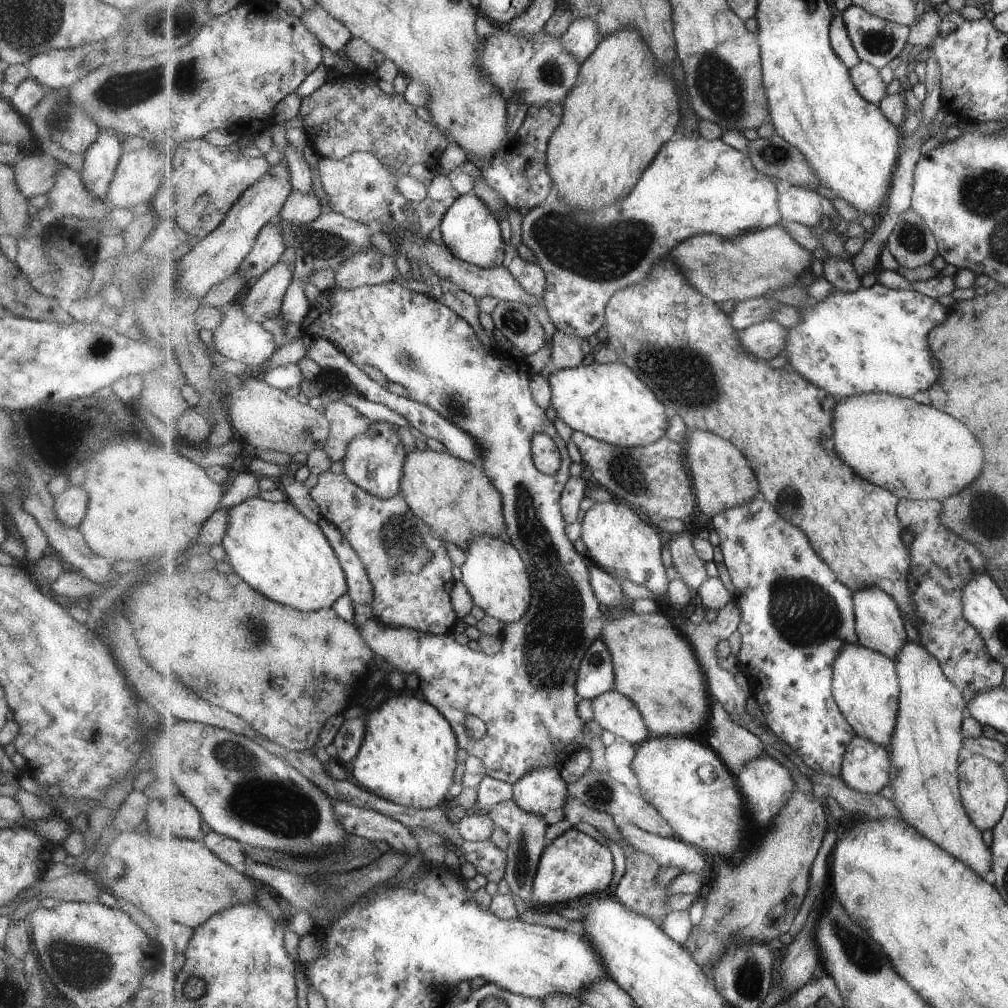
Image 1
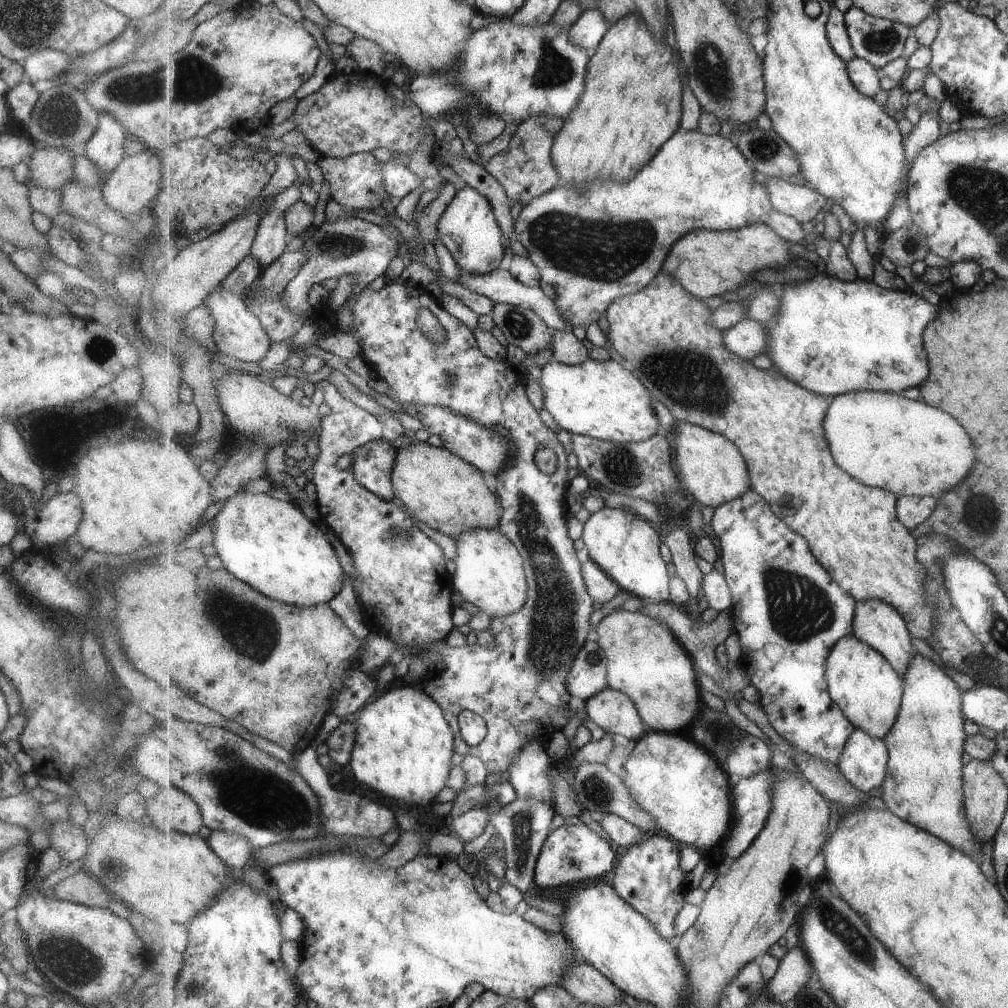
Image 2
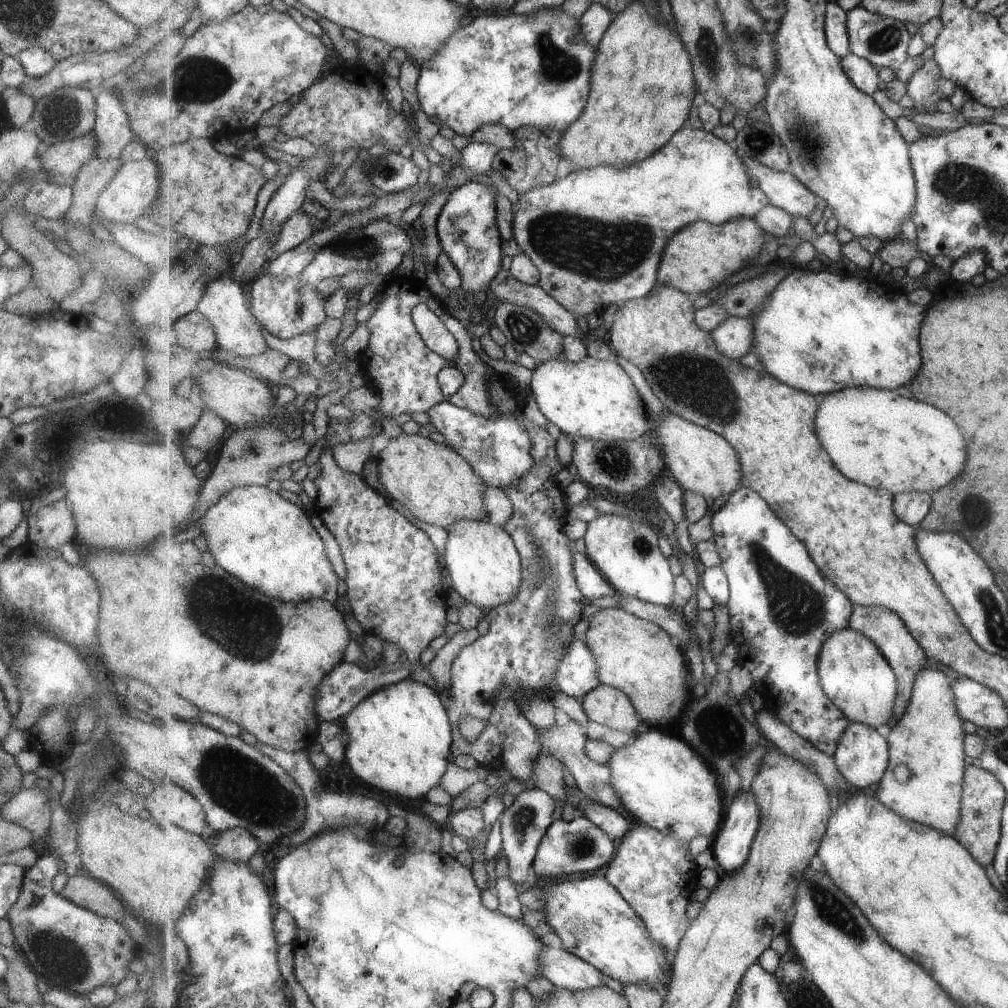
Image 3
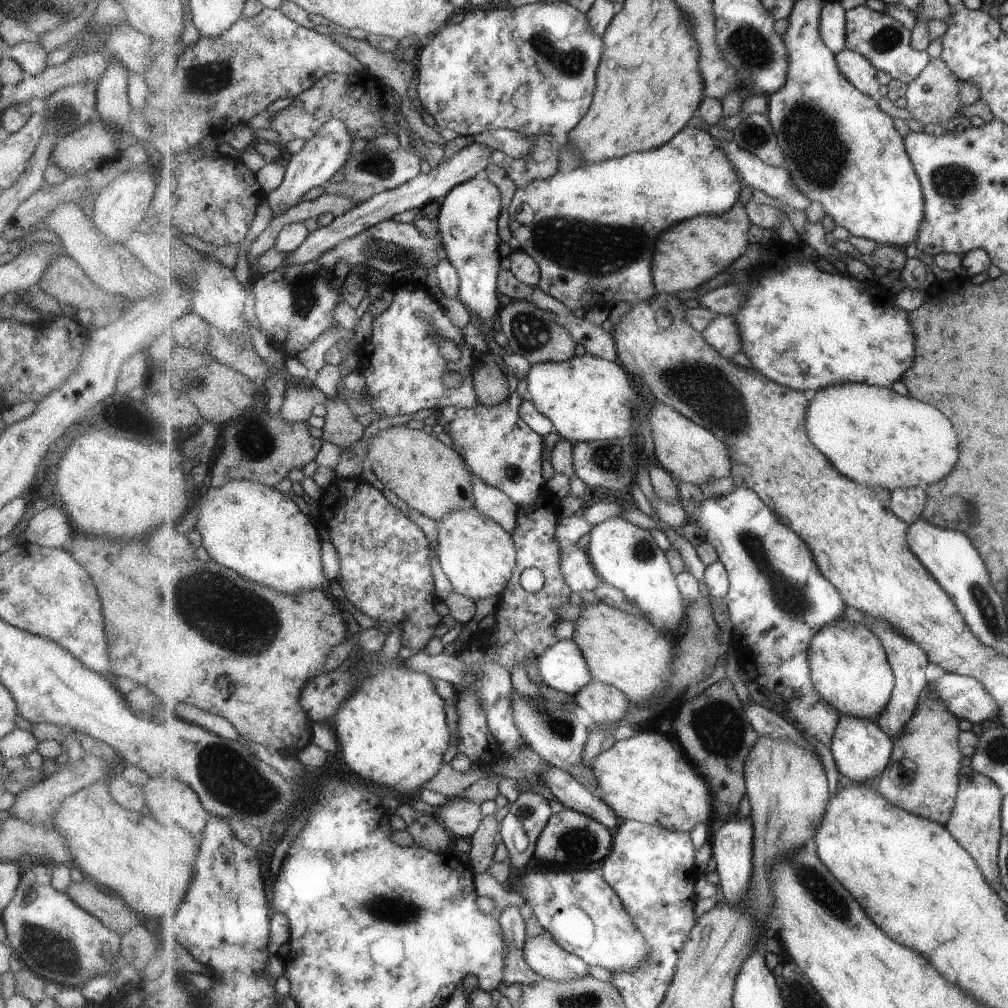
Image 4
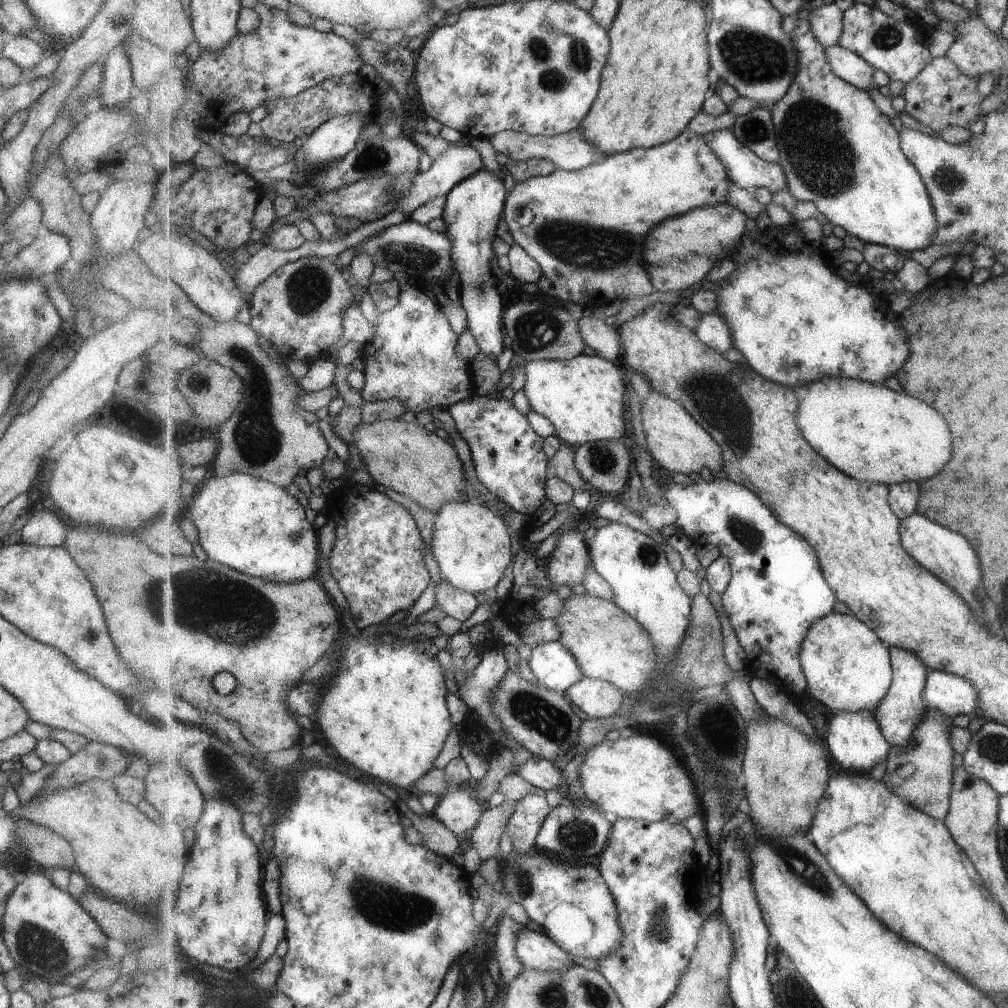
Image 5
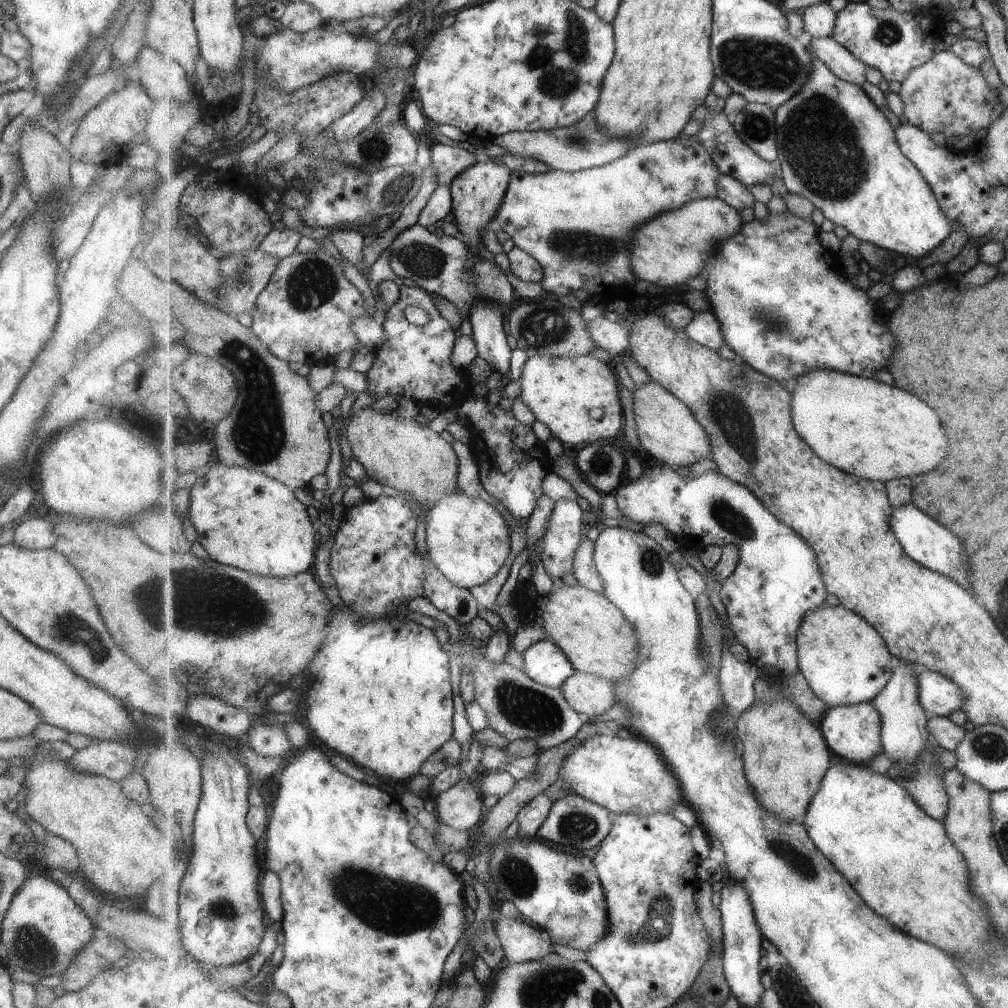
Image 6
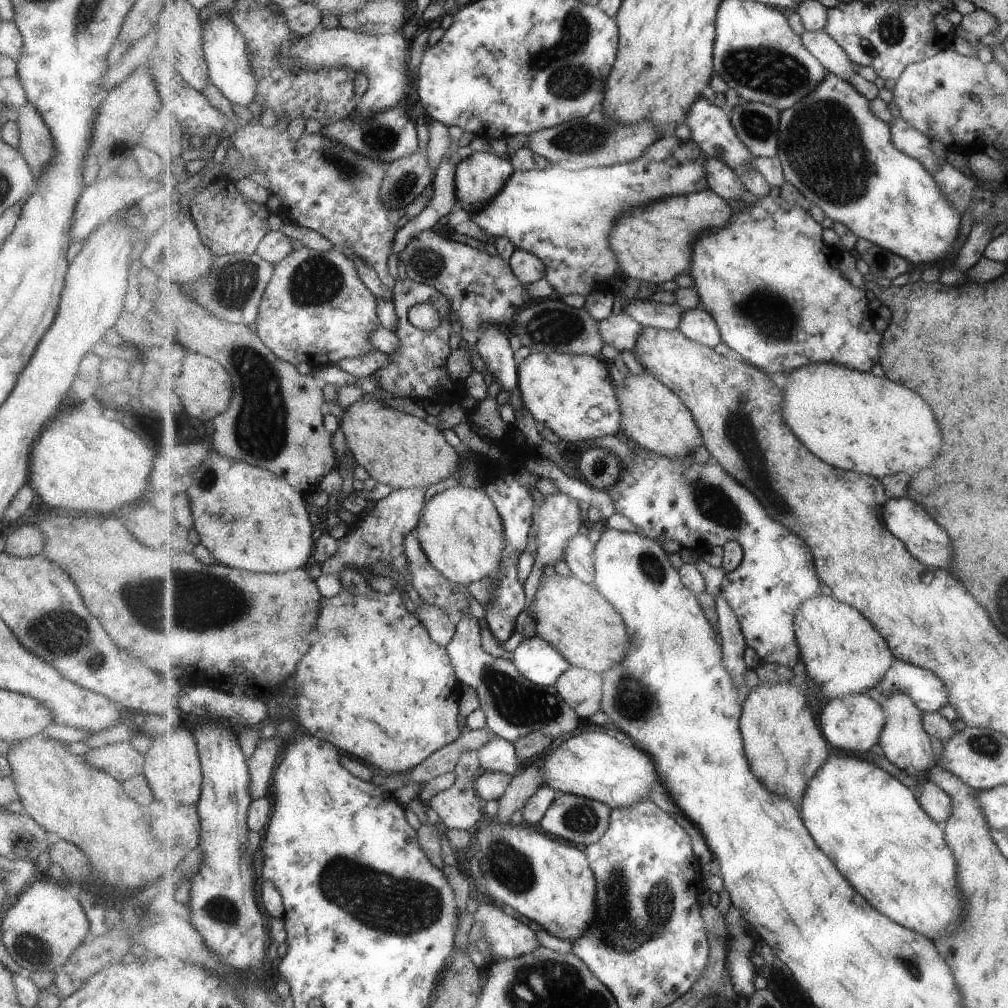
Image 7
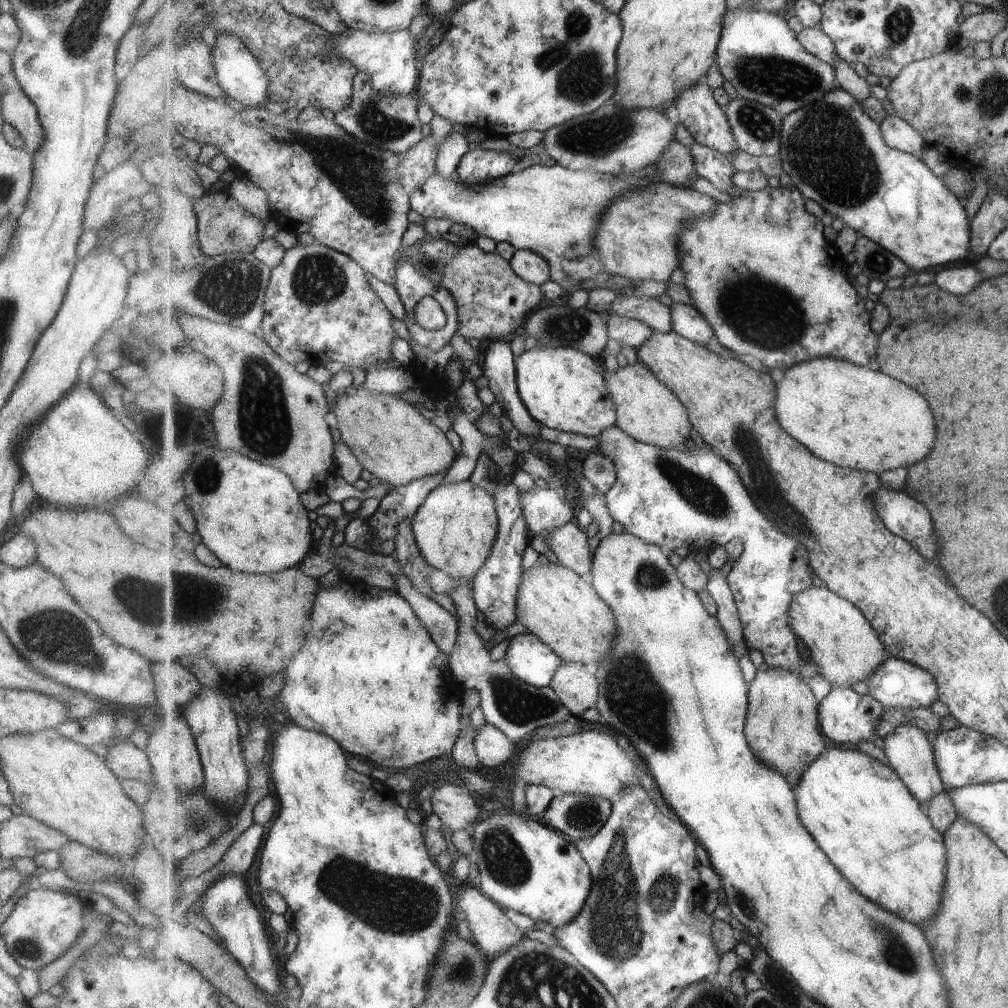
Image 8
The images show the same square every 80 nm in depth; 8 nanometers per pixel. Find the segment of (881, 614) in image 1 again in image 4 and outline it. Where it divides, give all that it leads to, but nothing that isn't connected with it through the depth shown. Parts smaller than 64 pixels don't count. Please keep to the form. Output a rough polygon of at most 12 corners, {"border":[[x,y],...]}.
{"border":[[855,607],[845,618],[870,628],[896,674],[878,724],[898,737],[927,693],[928,652],[888,620]]}

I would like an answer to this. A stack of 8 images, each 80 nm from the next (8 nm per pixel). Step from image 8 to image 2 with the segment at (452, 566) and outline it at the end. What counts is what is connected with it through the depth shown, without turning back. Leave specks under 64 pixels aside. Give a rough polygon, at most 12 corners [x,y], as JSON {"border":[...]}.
{"border":[[497,529],[455,540],[455,592],[492,617],[516,615],[524,557]]}

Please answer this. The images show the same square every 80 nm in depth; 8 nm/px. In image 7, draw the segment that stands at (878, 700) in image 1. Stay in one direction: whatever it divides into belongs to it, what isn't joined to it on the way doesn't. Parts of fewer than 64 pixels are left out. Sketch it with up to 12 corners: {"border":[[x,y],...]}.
{"border":[[825,591],[801,604],[806,675],[867,695],[897,659],[863,613]]}

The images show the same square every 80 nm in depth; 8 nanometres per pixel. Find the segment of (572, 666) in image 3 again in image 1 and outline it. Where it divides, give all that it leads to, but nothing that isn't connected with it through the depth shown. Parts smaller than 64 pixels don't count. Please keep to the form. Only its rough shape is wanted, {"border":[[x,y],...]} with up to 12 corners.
{"border":[[597,639],[579,669],[576,689],[595,700],[616,688],[608,644]]}

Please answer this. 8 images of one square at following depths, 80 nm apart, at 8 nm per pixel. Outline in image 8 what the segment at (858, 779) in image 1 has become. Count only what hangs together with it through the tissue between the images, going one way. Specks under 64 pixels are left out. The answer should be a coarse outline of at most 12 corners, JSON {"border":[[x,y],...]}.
{"border":[[831,688],[818,707],[835,744],[878,736],[886,708],[868,694]]}

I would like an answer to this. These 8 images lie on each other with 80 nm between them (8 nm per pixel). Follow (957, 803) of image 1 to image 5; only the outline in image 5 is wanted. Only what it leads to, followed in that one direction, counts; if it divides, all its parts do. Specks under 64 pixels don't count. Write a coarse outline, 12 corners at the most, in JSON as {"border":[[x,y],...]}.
{"border":[[927,710],[881,780],[944,821],[954,787],[953,718]]}

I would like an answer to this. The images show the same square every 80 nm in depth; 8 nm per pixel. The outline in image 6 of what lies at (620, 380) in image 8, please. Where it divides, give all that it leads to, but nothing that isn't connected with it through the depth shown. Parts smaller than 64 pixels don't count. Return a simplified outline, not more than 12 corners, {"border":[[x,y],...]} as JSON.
{"border":[[655,380],[633,393],[640,445],[654,462],[714,462],[692,409]]}

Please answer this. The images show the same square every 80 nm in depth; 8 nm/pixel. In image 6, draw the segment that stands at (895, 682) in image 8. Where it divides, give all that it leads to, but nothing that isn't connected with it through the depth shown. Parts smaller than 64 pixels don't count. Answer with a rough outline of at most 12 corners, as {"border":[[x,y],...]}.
{"border":[[917,666],[920,701],[930,716],[951,717],[966,706],[948,676]]}

